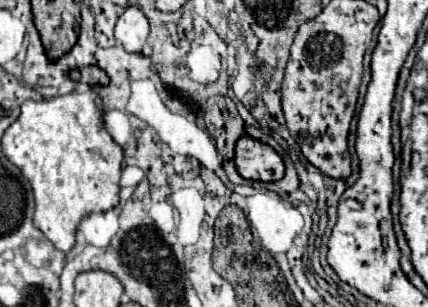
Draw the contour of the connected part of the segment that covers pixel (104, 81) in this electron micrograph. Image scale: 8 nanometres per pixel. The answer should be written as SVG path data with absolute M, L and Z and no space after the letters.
M86 66L84 69L74 69L70 73L70 77L78 83L84 83L84 85L108 85L110 79L108 75L97 66Z

